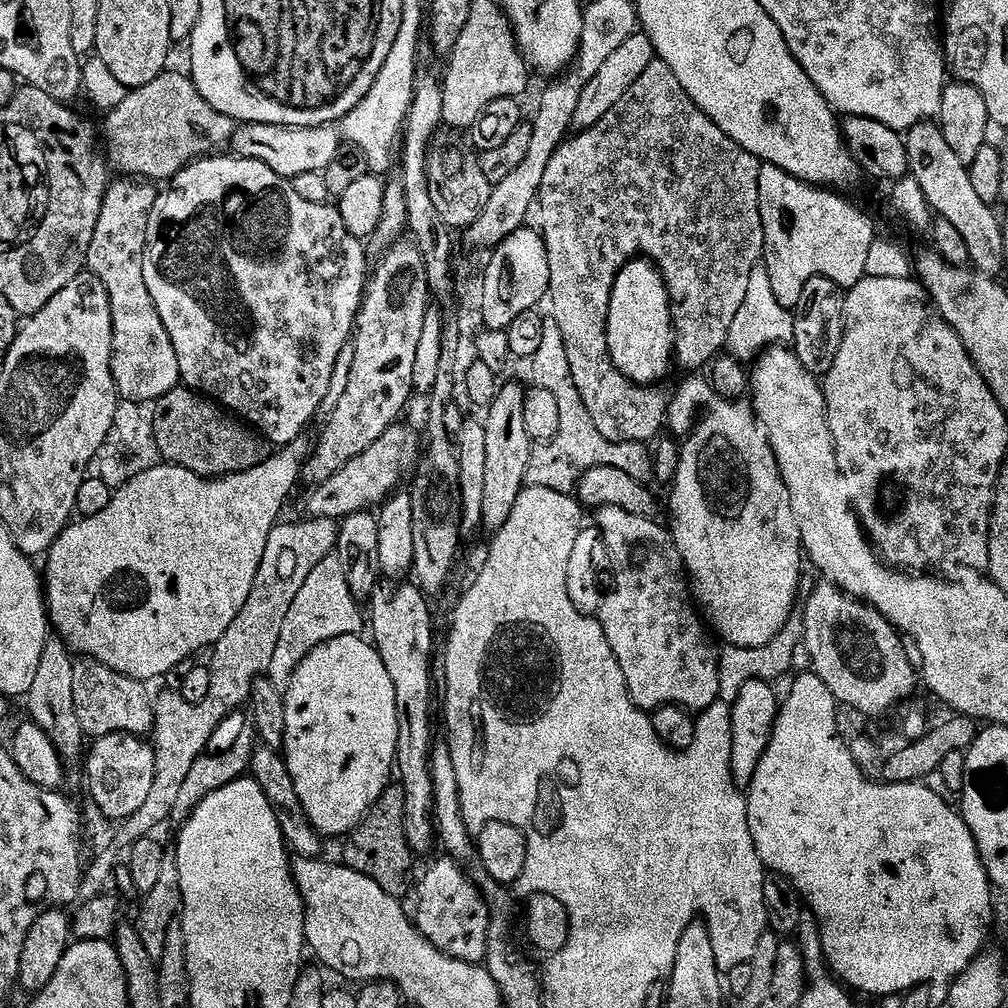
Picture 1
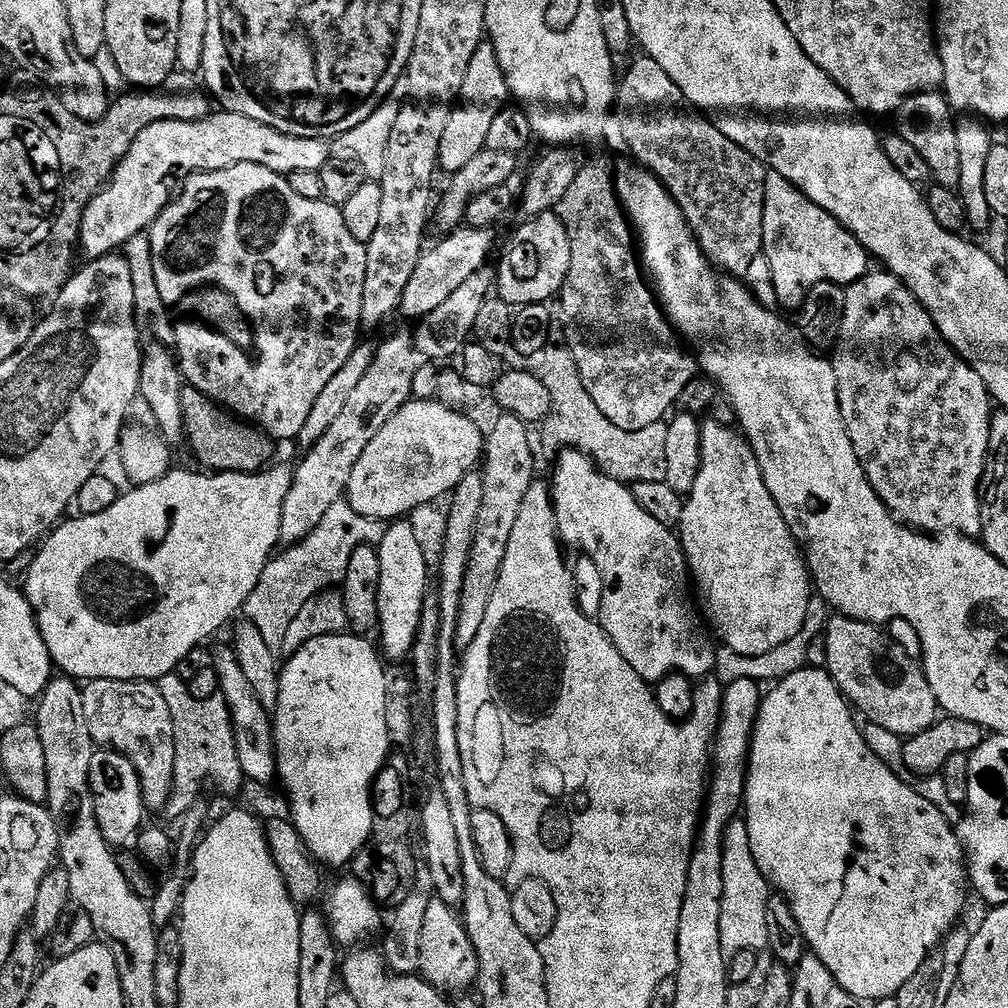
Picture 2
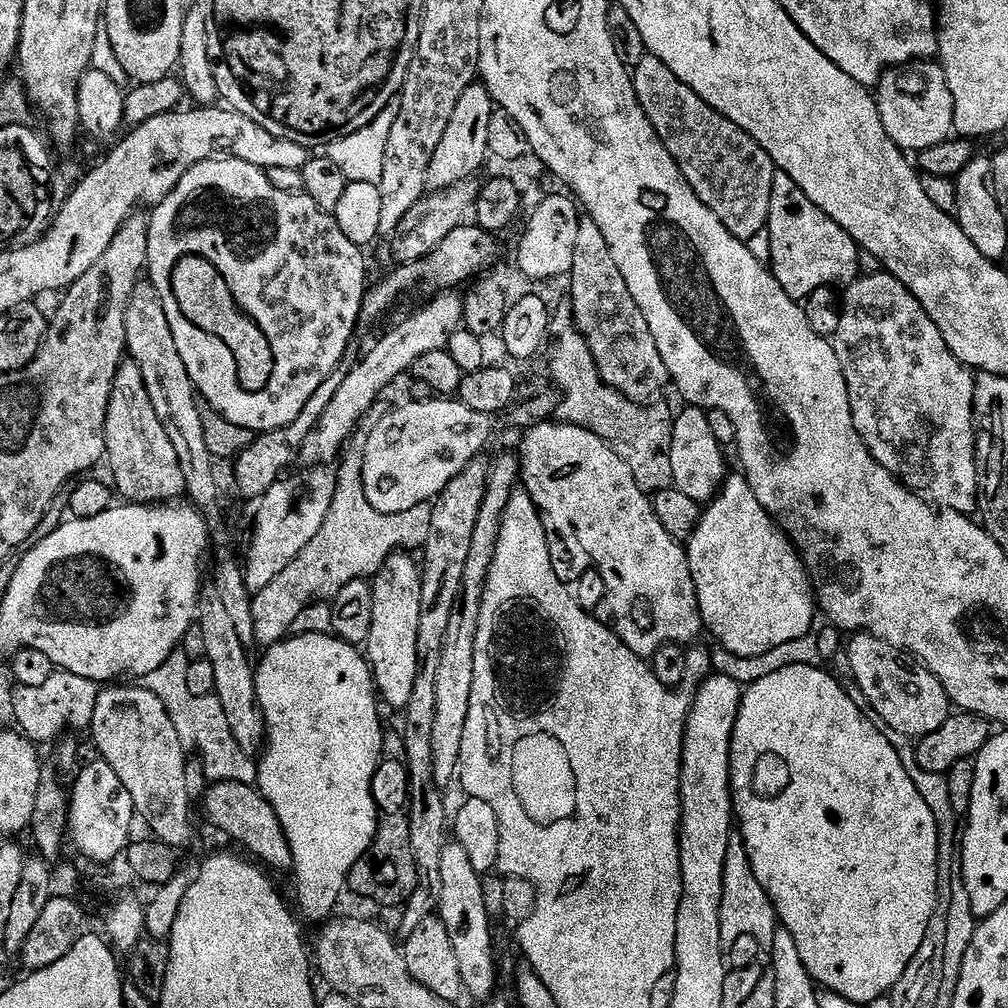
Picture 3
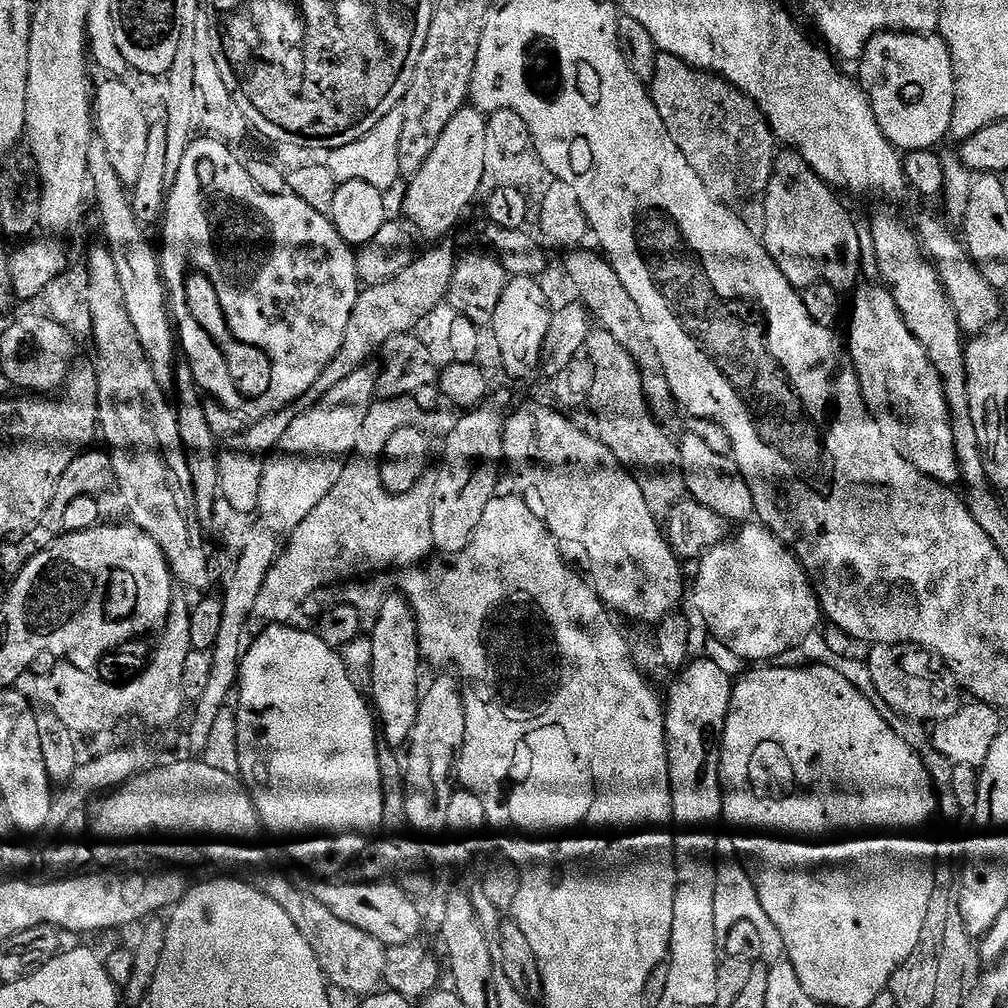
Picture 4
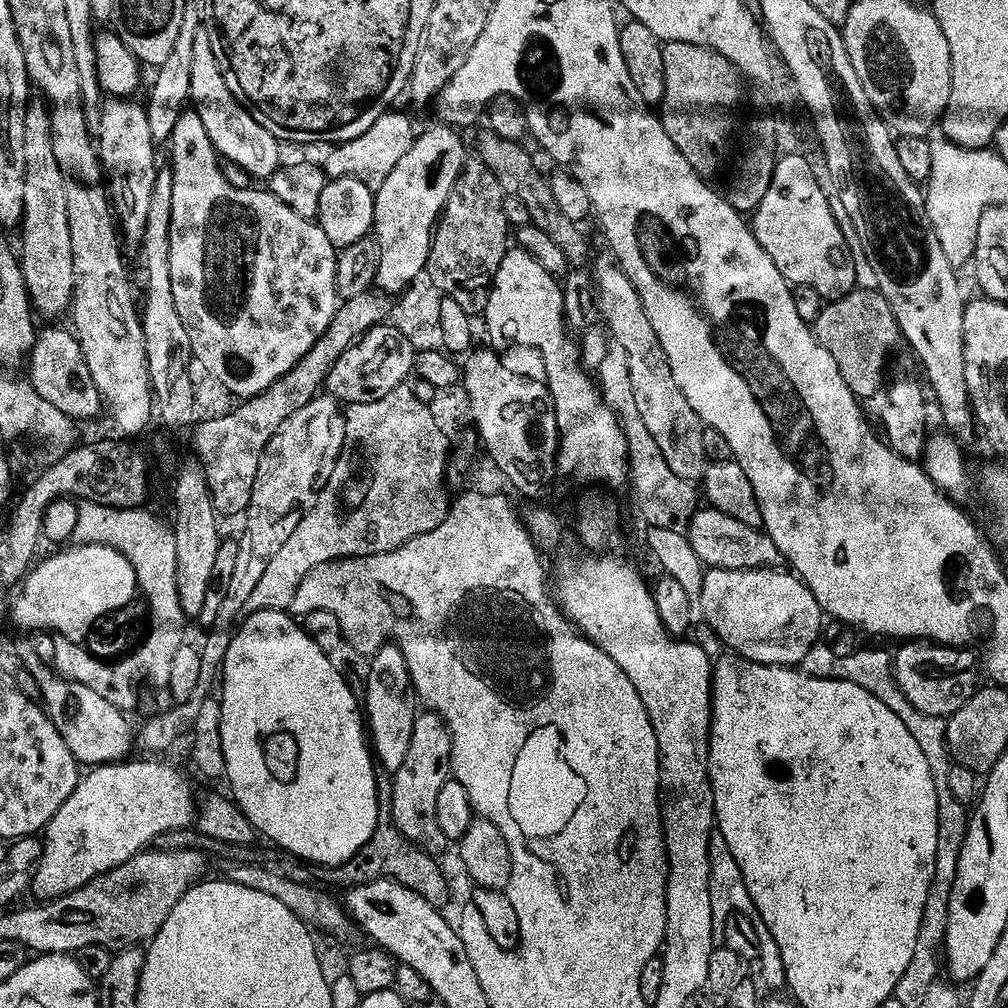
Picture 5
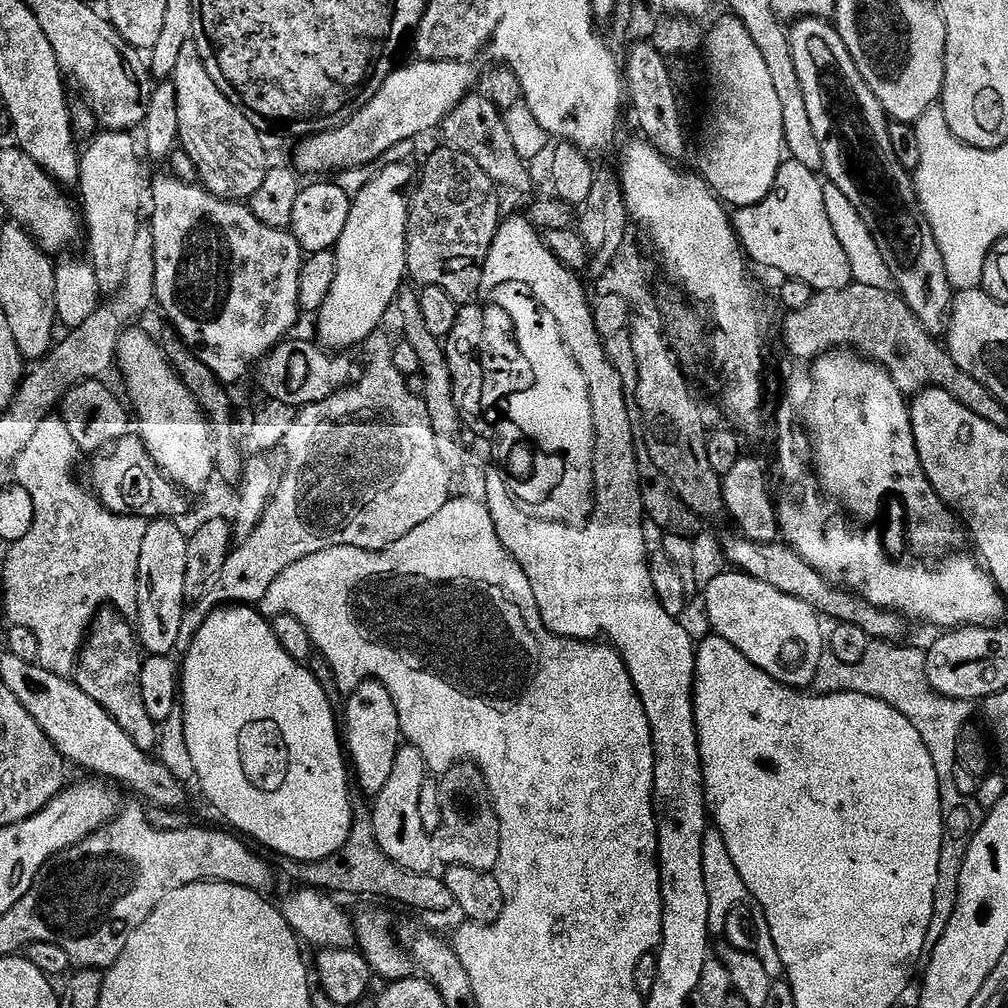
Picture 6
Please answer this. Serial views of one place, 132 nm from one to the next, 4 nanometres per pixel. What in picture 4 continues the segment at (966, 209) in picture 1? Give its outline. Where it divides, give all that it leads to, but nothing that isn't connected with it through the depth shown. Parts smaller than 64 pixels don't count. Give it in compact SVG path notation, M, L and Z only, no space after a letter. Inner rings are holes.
M878 32L865 46L858 67L858 83L868 95L878 126L898 150L935 149L936 143L949 135L956 79L948 43L939 34Z

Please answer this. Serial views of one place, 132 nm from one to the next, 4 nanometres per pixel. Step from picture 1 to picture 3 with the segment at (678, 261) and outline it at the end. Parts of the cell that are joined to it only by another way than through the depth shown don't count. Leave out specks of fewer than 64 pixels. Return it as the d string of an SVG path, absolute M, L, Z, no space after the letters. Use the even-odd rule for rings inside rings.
M644 55L632 72L632 81L638 102L646 110L646 118L658 130L658 138L670 150L674 162L682 170L686 182L702 198L702 202L734 234L747 242L754 234L768 227L770 194L774 186L776 163L730 118L718 114L686 82L682 82L658 58ZM587 218L581 219L578 239L574 245L574 266L570 273L570 303L576 329L586 338L590 354L594 354L598 374L605 384L618 390L630 402L641 405L655 401L659 397L656 395L664 387L669 387L670 377L666 370L666 362L662 362L662 354L658 354L658 346L654 346L654 334L650 334L650 326L646 326L646 318L642 318L642 310L638 310L630 294L630 286L626 286L626 278L622 278L618 265L610 254L610 246L606 246L606 238L602 238L602 230L598 230L596 223Z

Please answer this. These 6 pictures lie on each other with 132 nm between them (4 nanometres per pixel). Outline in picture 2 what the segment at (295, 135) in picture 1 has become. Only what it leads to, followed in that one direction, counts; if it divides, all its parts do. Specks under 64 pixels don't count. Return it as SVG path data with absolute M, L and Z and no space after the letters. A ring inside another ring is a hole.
M213 111L204 120L154 122L154 126L146 126L146 130L142 130L138 138L134 138L134 146L126 150L122 162L115 168L108 183L100 189L100 193L86 206L84 216L80 220L80 248L88 260L96 260L99 256L111 256L117 250L123 249L130 238L147 233L152 223L160 216L160 211L168 207L178 185L189 176L195 176L197 172L226 170L239 164L266 166L266 170L274 170L281 174L298 170L319 172L320 167L330 158L330 144L327 140L311 140L282 134L274 130L274 126L266 126L262 122L254 122L254 118L246 118L246 114L219 111Z

